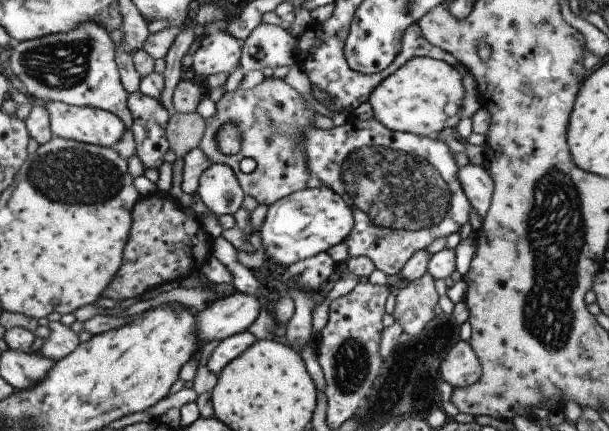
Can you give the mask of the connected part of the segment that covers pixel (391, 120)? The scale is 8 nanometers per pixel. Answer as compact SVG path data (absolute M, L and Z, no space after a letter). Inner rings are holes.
M416 57L373 90L369 103L374 117L393 131L435 137L460 124L466 94L464 75L458 68L432 57Z

